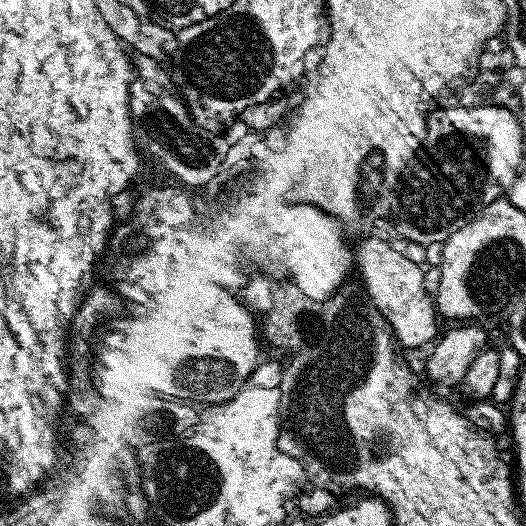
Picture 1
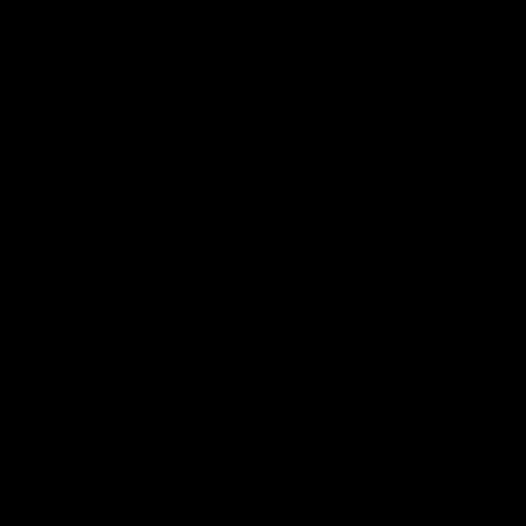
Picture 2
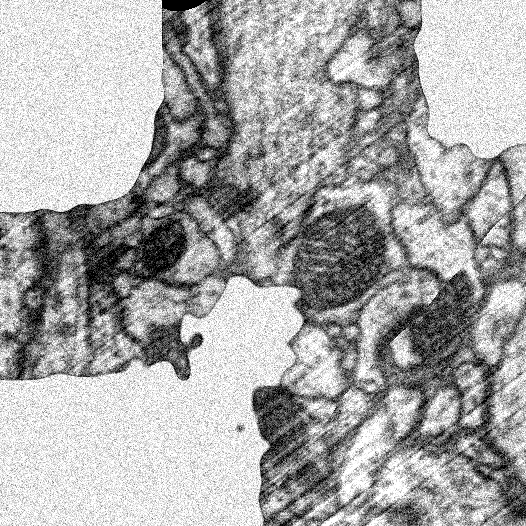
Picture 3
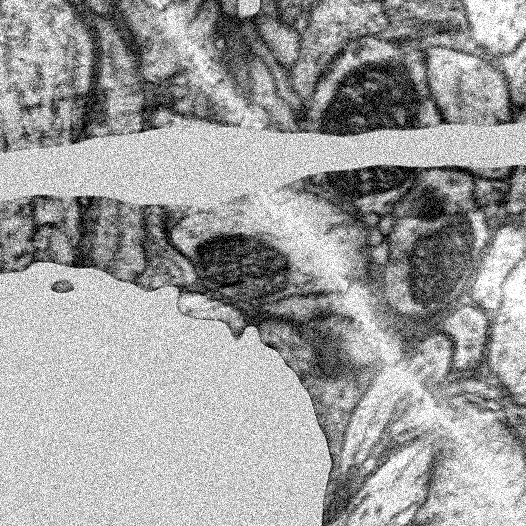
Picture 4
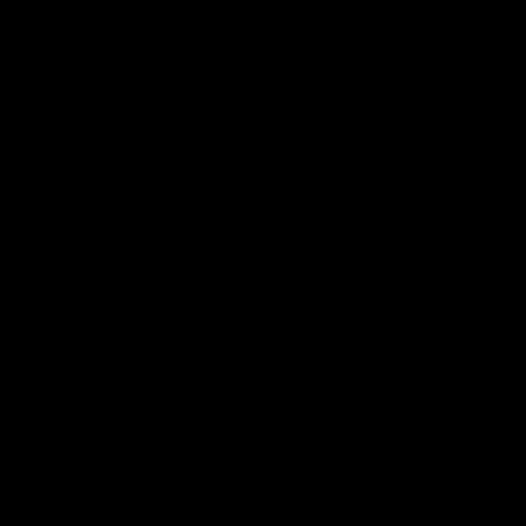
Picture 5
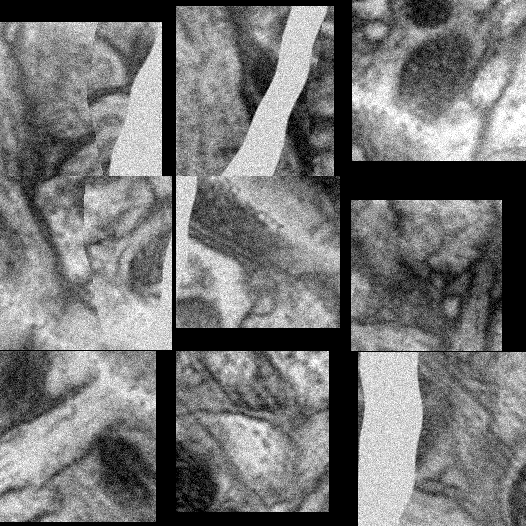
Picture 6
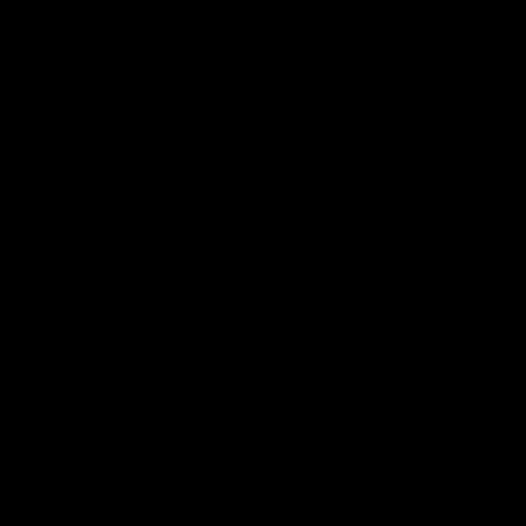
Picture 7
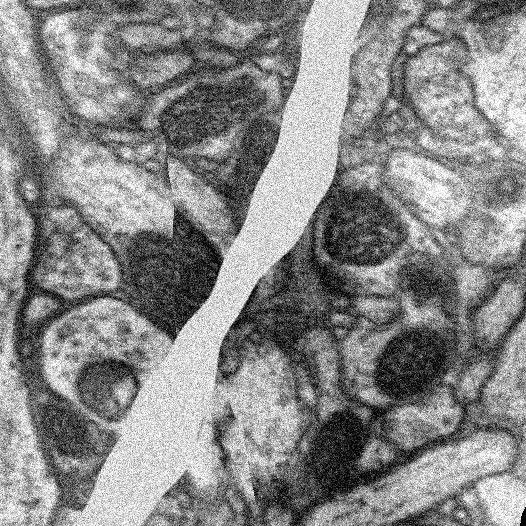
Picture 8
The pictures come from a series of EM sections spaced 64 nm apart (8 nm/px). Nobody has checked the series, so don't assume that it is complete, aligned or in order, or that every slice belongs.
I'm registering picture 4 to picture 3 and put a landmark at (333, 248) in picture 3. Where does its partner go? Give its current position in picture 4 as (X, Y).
(374, 100)

